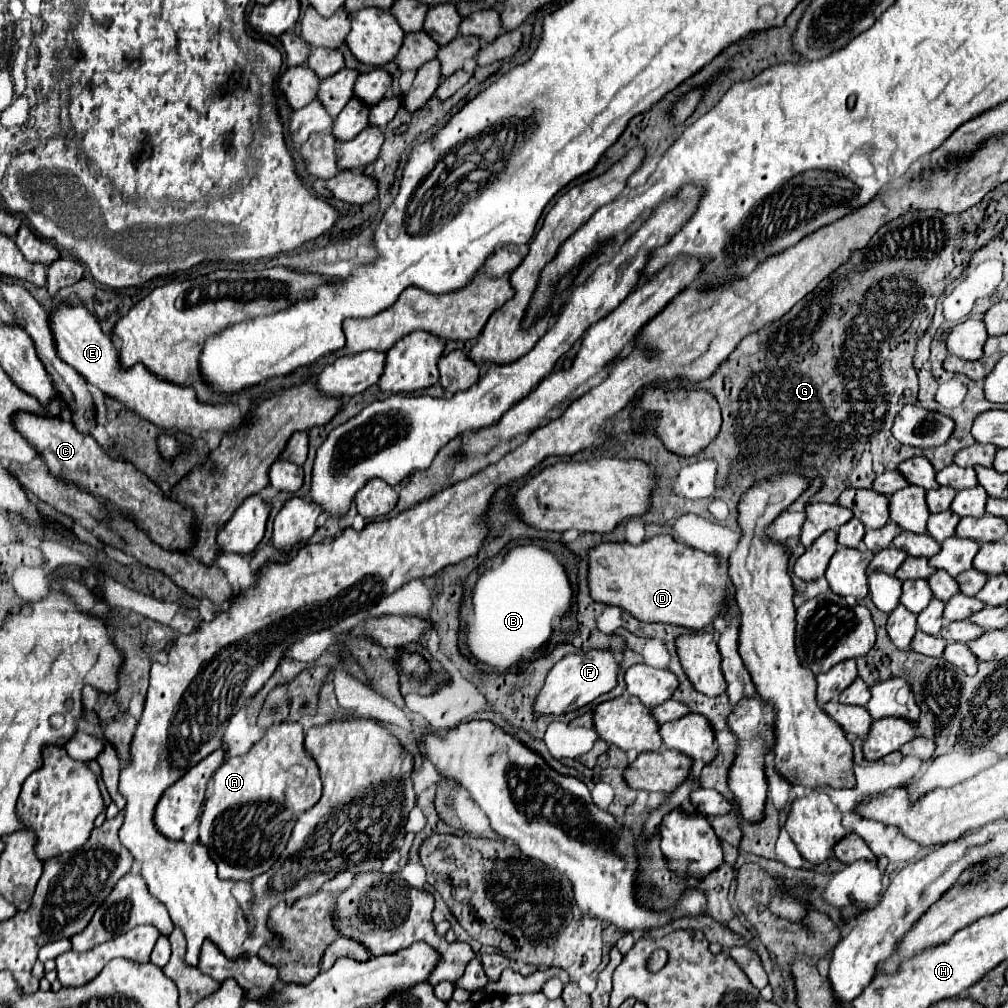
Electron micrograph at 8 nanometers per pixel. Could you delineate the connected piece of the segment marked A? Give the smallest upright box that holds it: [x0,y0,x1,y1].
[199,722,322,882]

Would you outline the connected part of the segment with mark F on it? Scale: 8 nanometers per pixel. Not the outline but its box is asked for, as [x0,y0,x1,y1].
[535,648,621,714]

